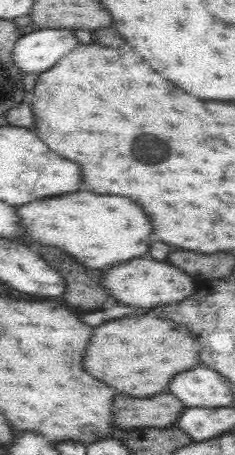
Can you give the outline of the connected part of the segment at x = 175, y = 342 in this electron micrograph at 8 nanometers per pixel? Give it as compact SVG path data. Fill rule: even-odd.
M122 316L122 318L100 324L98 328L92 330L82 356L84 372L88 372L92 378L100 380L102 384L108 384L110 388L114 388L116 394L128 394L132 398L144 398L144 396L162 392L166 388L166 382L176 372L188 370L196 360L198 360L196 346L194 342L190 342L186 330L184 328L174 330L168 322L158 320L154 316Z

